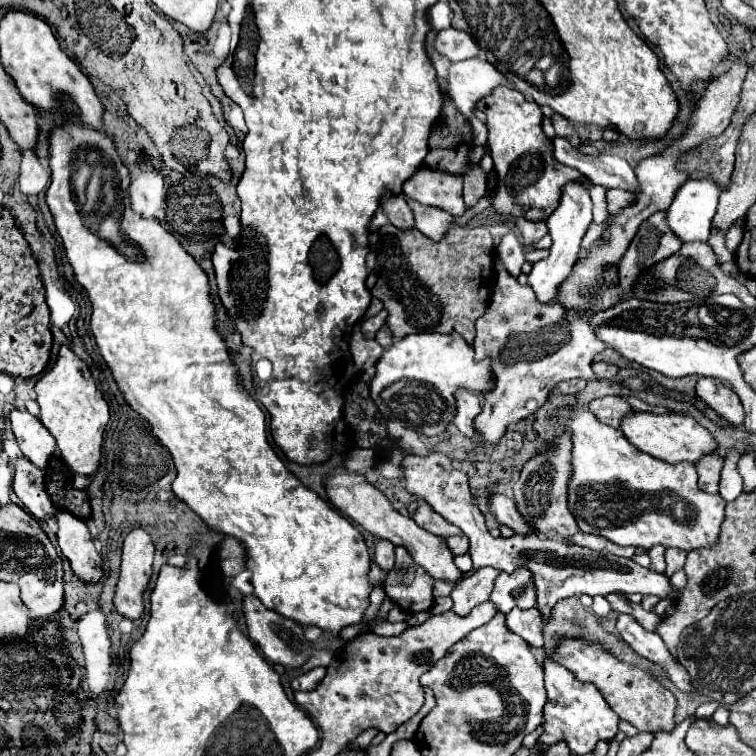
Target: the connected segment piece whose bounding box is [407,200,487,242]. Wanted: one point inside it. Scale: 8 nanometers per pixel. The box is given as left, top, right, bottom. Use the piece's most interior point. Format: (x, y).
(433, 222)

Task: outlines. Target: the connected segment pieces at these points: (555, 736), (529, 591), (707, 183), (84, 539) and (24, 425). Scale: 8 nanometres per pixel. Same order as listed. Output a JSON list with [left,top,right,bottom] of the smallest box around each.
[[539,656,619,754],[489,568,537,614],[665,180,719,242],[57,512,105,584],[11,408,55,470]]

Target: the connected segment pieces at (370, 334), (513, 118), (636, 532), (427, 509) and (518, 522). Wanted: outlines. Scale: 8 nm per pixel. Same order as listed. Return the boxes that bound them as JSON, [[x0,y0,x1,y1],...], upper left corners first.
[[361,310,387,338],[477,88,587,222],[555,408,727,552],[411,504,461,536],[491,494,535,534]]

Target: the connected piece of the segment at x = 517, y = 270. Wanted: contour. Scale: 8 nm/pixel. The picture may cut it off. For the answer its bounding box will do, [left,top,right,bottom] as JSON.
[497,232,525,278]

